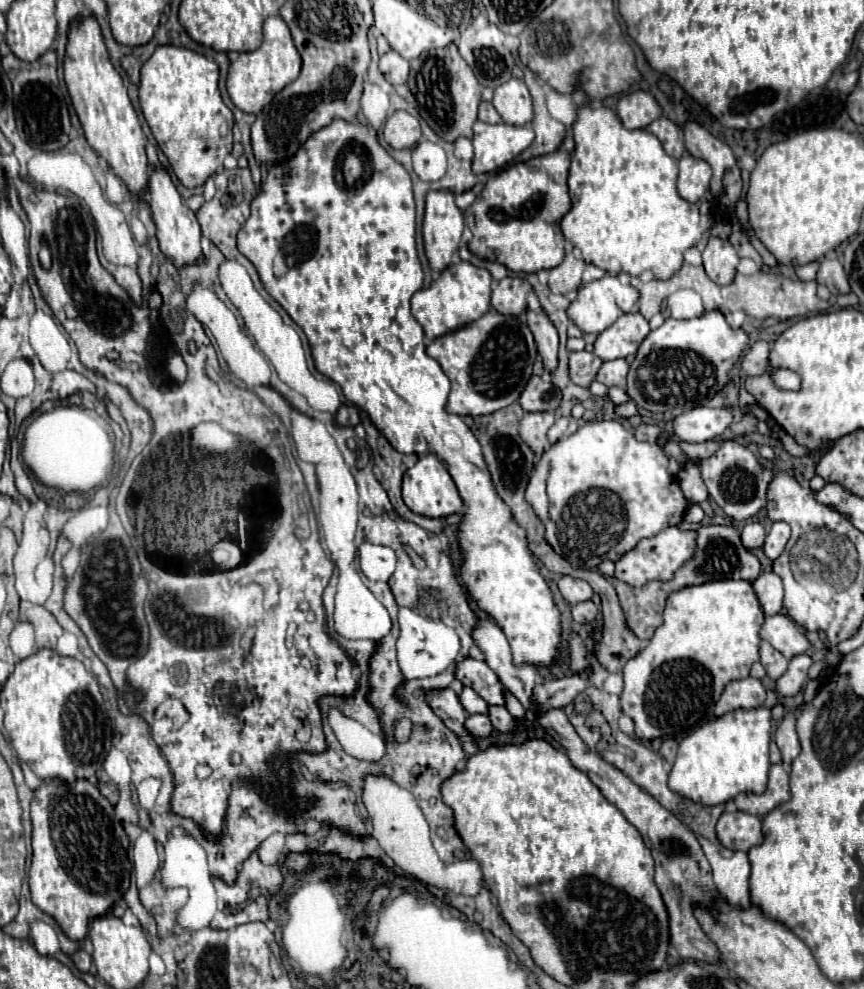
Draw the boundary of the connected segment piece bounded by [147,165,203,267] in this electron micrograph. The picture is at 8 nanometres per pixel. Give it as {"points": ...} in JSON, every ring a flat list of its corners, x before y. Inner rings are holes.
{"points":[[157,165,151,169,149,183,147,183,147,193,149,193,149,209,151,217,157,227,157,239,161,251,179,267,187,263,195,263,203,257,201,253,201,229,195,219,195,213,183,205,181,195,175,189,175,183,171,181,171,175,165,167]]}

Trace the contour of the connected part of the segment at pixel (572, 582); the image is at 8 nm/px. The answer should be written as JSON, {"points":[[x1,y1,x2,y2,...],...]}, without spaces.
{"points":[[563,575,557,581,557,585,559,585,559,591,561,591,563,599,569,601,571,605,581,603,581,601,587,601,593,595,593,589,591,589,591,585,587,581,575,579,575,577,569,577,569,575]]}

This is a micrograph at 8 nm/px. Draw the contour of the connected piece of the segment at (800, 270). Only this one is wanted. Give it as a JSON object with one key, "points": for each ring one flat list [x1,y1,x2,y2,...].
{"points":[[807,263,807,265,801,265,801,267,797,267,795,271,797,271,797,277,799,277,799,281,813,281,813,279,815,279,815,273,817,273,817,269,819,269,819,265,817,265,817,263]]}

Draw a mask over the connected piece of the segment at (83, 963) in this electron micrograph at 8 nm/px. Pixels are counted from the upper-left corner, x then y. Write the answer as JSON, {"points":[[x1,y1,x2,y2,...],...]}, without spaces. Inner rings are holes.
{"points":[[79,949,79,951,75,951,73,955,71,955,71,959,73,959,73,963,75,963,75,967,79,969,79,971,89,971,89,967,91,967,91,955,87,953,87,951,83,951,83,949]]}

